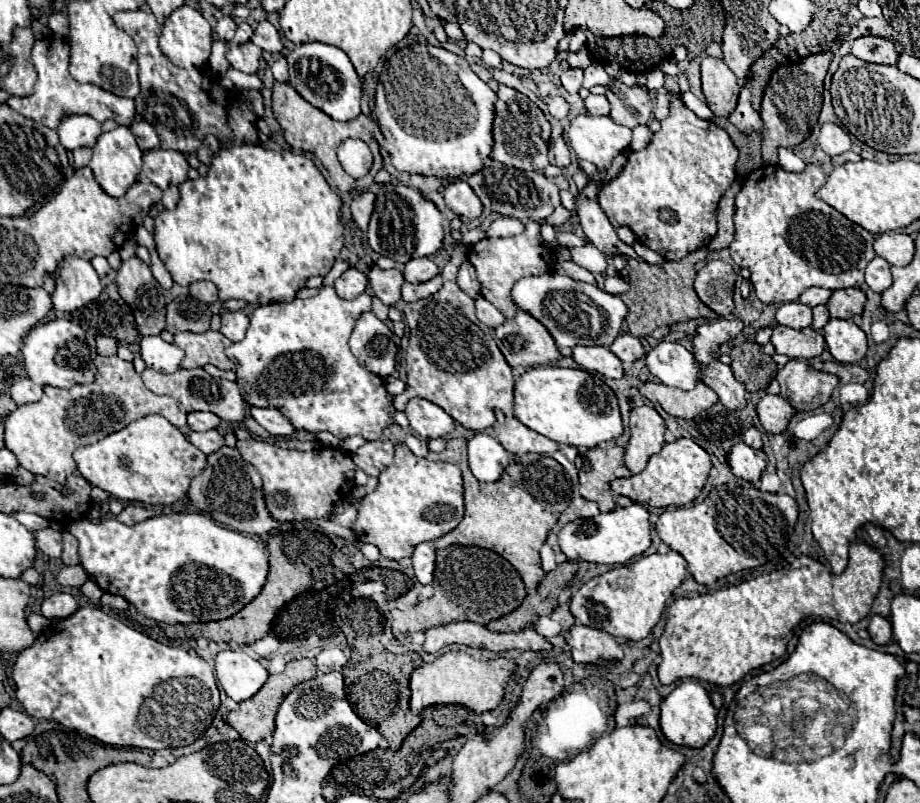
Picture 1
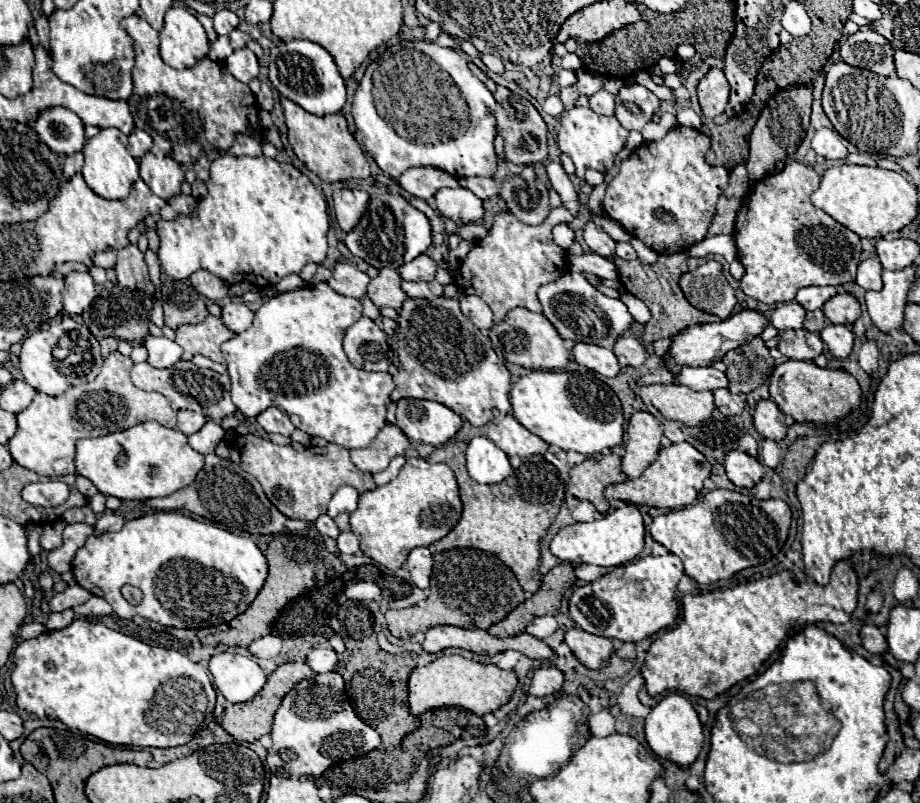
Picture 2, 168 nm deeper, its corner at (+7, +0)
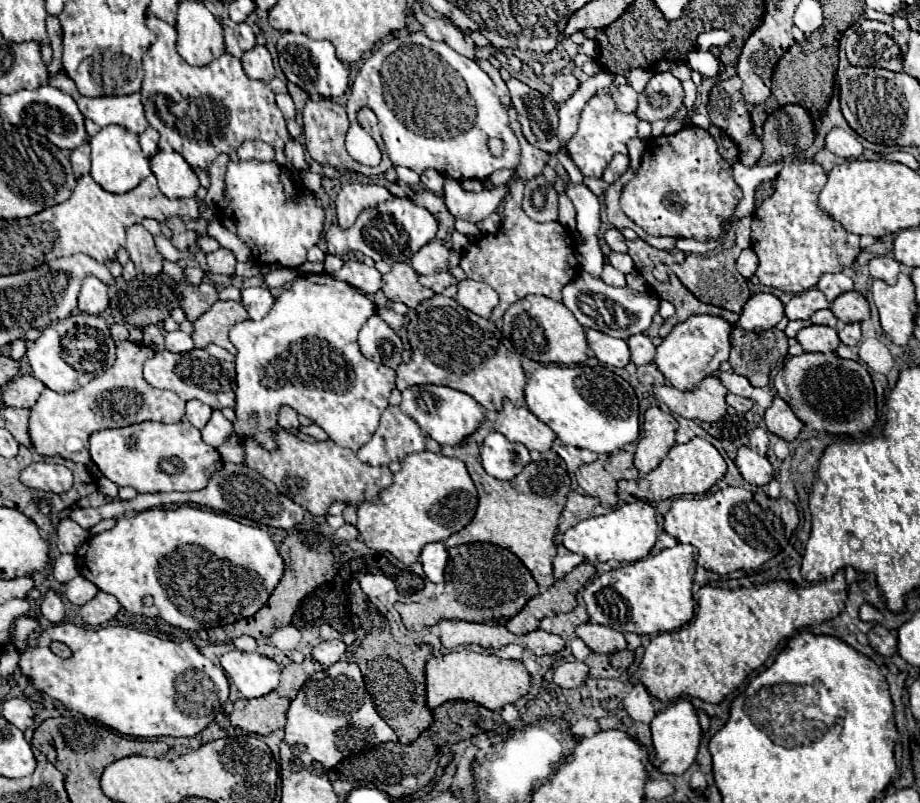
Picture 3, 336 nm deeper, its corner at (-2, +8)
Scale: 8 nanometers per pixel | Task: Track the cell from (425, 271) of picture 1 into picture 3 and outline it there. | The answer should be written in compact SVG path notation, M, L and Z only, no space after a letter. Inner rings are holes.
M431 240L411 258L411 266L417 274L441 272L449 266L449 250L441 240Z

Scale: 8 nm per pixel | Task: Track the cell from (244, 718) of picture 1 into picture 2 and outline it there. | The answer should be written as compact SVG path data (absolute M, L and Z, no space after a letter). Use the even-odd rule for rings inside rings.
M288 662L288 664L280 664L270 676L268 676L268 682L264 684L264 688L258 692L258 696L254 696L252 700L248 702L242 702L242 704L230 704L226 710L224 710L224 716L222 716L222 728L234 736L238 742L256 742L260 736L264 734L270 734L270 728L272 728L272 716L274 712L278 710L282 698L304 678L312 678L314 672L310 666L306 664L298 664L298 662Z

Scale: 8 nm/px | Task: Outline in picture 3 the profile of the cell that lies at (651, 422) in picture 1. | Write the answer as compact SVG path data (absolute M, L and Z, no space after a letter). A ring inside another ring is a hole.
M651 406L645 412L643 434L637 442L637 452L635 452L635 468L639 470L641 476L655 470L661 464L661 460L667 456L667 452L675 444L675 430L677 422L673 414L663 412L657 406Z

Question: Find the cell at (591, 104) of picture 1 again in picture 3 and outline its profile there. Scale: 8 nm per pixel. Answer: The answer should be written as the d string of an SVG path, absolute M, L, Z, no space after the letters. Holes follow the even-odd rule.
M619 86L613 90L613 100L621 112L635 112L637 110L637 92L631 86Z

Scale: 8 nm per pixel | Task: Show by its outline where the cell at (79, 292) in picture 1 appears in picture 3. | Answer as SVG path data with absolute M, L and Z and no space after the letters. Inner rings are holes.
M87 276L79 294L79 310L87 314L101 314L107 306L109 306L107 286L99 278Z

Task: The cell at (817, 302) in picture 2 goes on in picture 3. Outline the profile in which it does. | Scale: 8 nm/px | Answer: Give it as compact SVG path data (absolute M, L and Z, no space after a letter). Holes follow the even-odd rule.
M839 272L839 274L823 274L819 284L817 284L817 288L821 292L825 292L827 300L833 302L837 296L853 290L853 280L843 272Z

